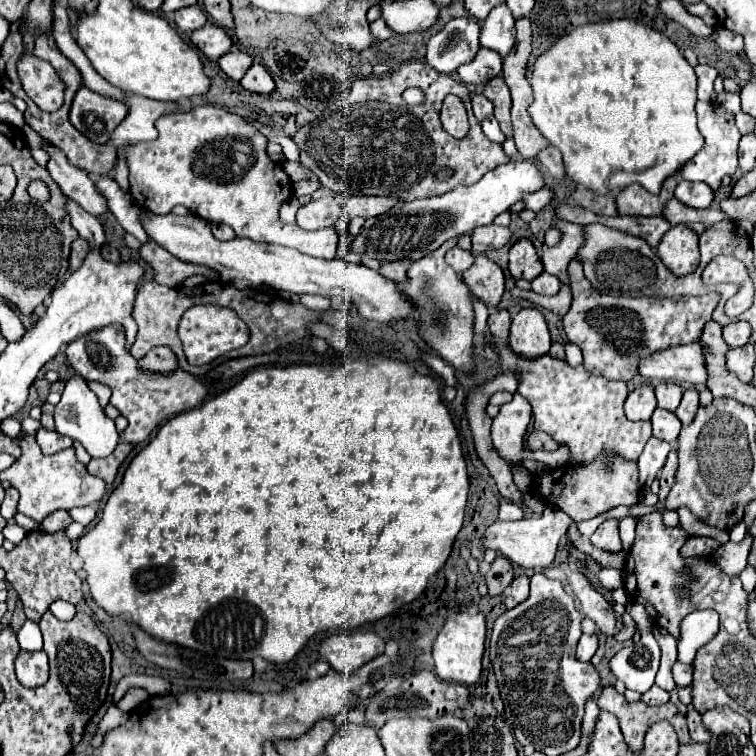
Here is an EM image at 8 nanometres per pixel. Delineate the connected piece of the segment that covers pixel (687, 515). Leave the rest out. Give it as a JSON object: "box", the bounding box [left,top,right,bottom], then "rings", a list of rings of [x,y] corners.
{"box":[677,508,729,544],"rings":[[[681,508],[677,514],[679,514],[679,524],[687,534],[691,534],[691,536],[711,536],[711,538],[719,540],[721,544],[725,544],[729,540],[727,532],[719,532],[715,528],[709,528],[705,524],[701,524],[699,518],[695,518],[687,508]]]}

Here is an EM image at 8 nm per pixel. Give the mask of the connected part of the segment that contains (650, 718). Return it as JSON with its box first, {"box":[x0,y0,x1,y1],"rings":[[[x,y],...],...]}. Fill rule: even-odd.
{"box":[597,688,691,752],"rings":[[[603,688],[597,698],[597,704],[601,710],[607,710],[617,716],[617,720],[621,724],[621,732],[623,732],[625,742],[631,748],[631,752],[643,750],[643,738],[645,738],[647,730],[655,722],[661,722],[661,720],[667,720],[675,728],[679,744],[691,742],[687,724],[685,724],[685,716],[671,702],[651,708],[645,702],[627,702],[625,696],[617,694],[615,688]]]}

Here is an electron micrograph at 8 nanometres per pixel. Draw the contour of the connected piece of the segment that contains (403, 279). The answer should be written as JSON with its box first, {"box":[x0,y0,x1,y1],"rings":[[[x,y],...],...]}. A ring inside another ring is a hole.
{"box":[379,262,407,284],"rings":[[[385,262],[379,272],[381,272],[385,278],[391,278],[393,282],[407,284],[407,268],[403,266],[403,262]]]}

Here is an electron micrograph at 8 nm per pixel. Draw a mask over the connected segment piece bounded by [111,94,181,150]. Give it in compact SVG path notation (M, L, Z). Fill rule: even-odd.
M127 96L127 118L111 132L111 144L121 150L125 146L133 146L139 142L151 142L157 138L155 122L159 116L181 110L179 102L159 102L143 96Z

